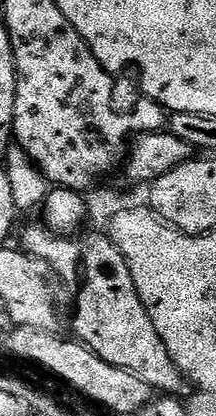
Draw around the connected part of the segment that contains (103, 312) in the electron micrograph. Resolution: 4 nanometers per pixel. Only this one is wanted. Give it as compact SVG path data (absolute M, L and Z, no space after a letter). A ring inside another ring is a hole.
M47 225L28 226L24 230L23 249L34 258L41 258L53 275L77 282L80 291L76 294L76 315L72 318L71 333L93 350L106 364L122 368L138 380L146 380L153 391L164 396L180 396L189 389L190 383L183 372L174 364L154 320L146 312L134 288L134 276L130 276L130 264L118 252L107 233L88 234L81 242L65 240L48 229Z

